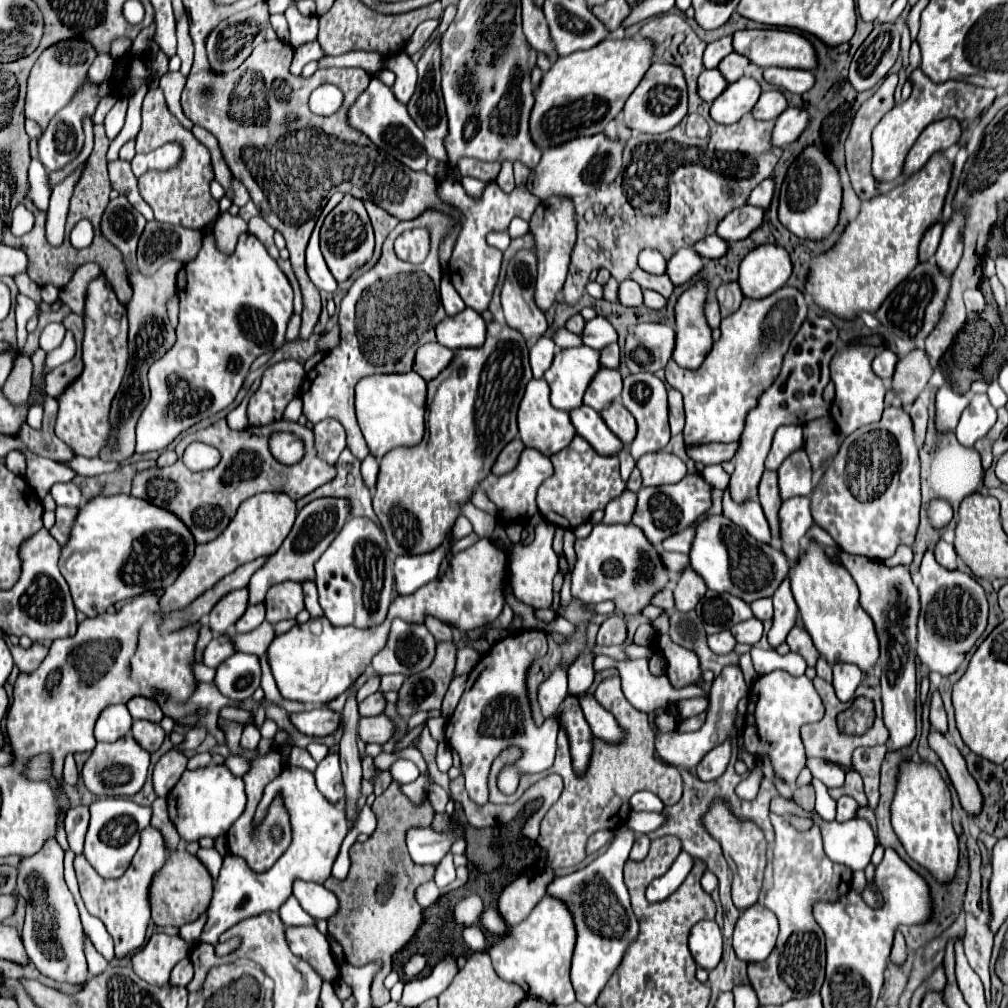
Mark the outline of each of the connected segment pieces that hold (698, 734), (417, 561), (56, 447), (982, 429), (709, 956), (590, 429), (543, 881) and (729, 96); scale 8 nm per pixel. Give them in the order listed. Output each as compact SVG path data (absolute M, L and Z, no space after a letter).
M726 667L722 671L720 677L714 679L710 695L708 695L708 709L706 709L706 721L698 731L692 733L664 733L664 735L656 735L656 751L658 755L678 767L686 767L686 769L694 769L700 763L700 757L704 757L704 753L708 753L710 749L722 745L724 741L728 741L734 735L734 721L736 721L736 703L740 701L740 697L748 695L748 685L744 683L742 671L740 667Z
M448 533L444 545L440 545L438 549L430 553L396 557L394 575L396 575L396 585L398 585L400 595L410 595L416 589L424 587L426 583L430 583L432 579L436 579L440 563L444 559L444 549L450 543L450 539L452 539L452 533Z
M48 397L46 401L46 407L44 407L44 425L40 431L34 431L32 427L24 425L20 429L20 439L24 439L24 443L38 455L42 457L48 457L52 461L58 461L58 463L68 463L70 459L74 459L74 451L64 443L60 441L56 435L54 435L54 423L56 423L56 413L58 413L58 401Z
M974 395L970 405L960 415L956 437L964 447L972 447L978 439L986 437L986 433L994 423L996 423L996 409L992 407L988 395Z
M700 921L690 931L690 953L698 967L714 969L722 958L723 936L716 921Z
M582 405L572 411L568 411L570 421L580 437L584 437L598 453L618 453L622 441L616 441L612 433L608 433L608 427L604 421L600 421L600 413L596 413L592 407Z
M546 869L538 877L518 877L506 885L498 897L498 913L508 925L524 921L534 905L544 897L544 887L554 879L552 869Z
M740 77L738 81L730 83L720 97L716 97L710 105L710 117L716 123L728 125L740 121L746 113L752 111L760 97L760 85L752 77Z

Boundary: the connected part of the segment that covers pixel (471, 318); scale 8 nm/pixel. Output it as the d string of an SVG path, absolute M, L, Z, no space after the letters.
M464 309L454 317L444 317L436 325L436 341L452 351L460 347L480 347L486 337L486 323L474 309Z

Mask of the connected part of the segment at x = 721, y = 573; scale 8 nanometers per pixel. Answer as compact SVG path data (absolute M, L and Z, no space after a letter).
M710 515L702 523L698 523L696 539L690 551L690 563L692 569L704 577L708 589L718 593L732 593L746 603L772 597L790 571L790 563L780 547L774 547L770 543L758 545L754 537L728 521L728 517L724 515Z

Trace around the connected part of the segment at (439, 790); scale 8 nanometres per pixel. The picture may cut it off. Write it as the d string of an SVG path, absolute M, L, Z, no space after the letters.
M434 782L428 788L427 797L436 813L443 813L450 800L448 792Z

